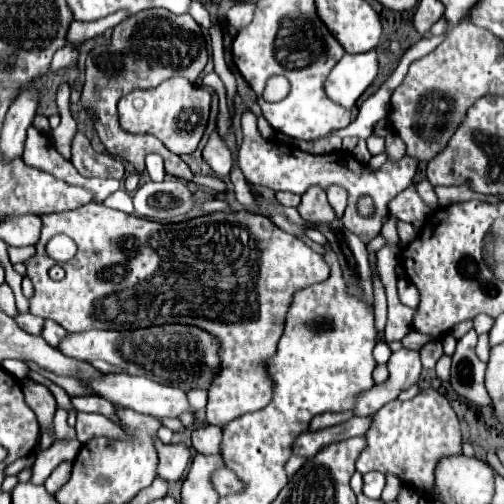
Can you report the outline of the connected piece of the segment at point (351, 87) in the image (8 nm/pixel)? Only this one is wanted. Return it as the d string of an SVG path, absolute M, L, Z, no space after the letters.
M376 51L344 55L326 79L326 95L342 107L352 107L378 75Z

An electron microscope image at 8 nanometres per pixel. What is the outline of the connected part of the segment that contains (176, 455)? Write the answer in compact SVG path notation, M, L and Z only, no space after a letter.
M156 436L155 447L158 453L158 469L156 477L164 479L166 483L174 483L182 477L188 461L190 461L190 449L184 445L166 445Z

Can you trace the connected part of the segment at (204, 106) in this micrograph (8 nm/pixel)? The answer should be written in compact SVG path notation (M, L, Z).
M172 77L152 89L134 89L118 101L118 115L122 129L130 133L148 133L158 137L172 153L192 153L208 125L212 95L208 89L190 83L184 77Z

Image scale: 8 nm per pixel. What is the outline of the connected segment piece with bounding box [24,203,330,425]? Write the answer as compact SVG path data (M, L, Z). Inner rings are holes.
M88 203L76 211L42 215L42 237L36 245L34 257L30 257L24 265L26 275L34 283L30 313L52 319L70 333L90 329L126 331L166 323L186 323L216 335L222 343L222 371L216 377L216 413L206 413L210 425L224 425L270 403L272 381L266 375L264 359L272 357L276 351L292 295L298 289L320 283L330 275L330 267L322 255L312 251L302 239L278 229L262 215L246 211L218 211L190 221L162 225L98 203ZM56 233L68 235L78 245L76 255L66 263L54 261L46 253L46 243ZM54 265L64 267L66 277L62 281L52 281L48 277L48 269Z

